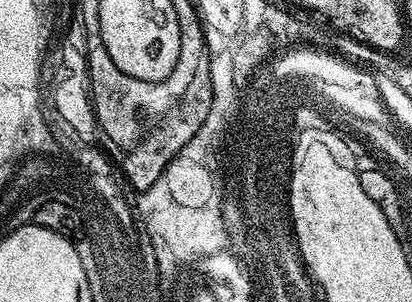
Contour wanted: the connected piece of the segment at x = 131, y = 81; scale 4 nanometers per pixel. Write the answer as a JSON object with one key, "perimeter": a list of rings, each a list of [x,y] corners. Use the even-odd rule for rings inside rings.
{"perimeter":[[[90,24],[90,36],[86,42],[87,73],[92,89],[92,108],[96,110],[97,124],[103,125],[103,138],[107,142],[109,139],[116,147],[131,149],[141,142],[140,122],[147,115],[164,115],[167,111],[172,109],[174,111],[180,101],[193,90],[202,71],[200,58],[204,55],[204,33],[206,31],[203,26],[180,28],[180,61],[176,64],[175,70],[170,72],[167,78],[161,79],[159,83],[142,81],[138,77],[130,77],[126,73],[122,73],[122,69],[118,65],[114,65],[114,61],[102,41],[102,33],[95,35],[98,31],[99,26]],[[108,107],[112,110],[109,115]],[[124,115],[132,115],[132,119],[124,119]],[[107,119],[108,124],[104,127]]]}

